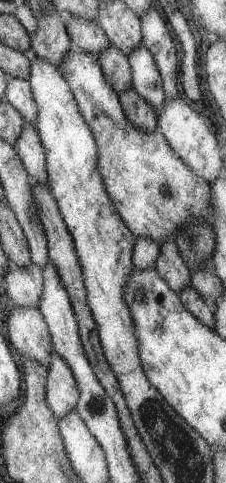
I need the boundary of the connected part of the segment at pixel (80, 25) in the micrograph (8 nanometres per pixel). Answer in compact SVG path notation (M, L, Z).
M71 16L66 30L73 47L79 51L85 51L85 53L99 57L107 47L111 47L107 34L97 21L89 23L85 19Z

